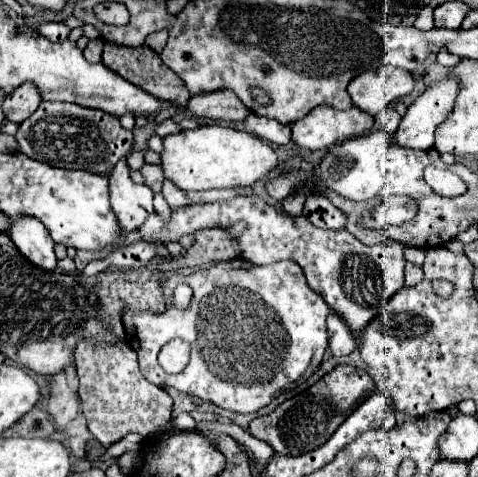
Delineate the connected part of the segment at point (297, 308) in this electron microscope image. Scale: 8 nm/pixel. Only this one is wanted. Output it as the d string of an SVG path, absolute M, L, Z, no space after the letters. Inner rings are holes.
M232 259L210 269L196 271L192 275L172 275L162 283L162 287L166 299L170 301L164 313L124 313L126 341L138 353L142 375L158 387L174 387L234 413L256 413L262 407L270 405L270 401L286 391L294 381L298 381L304 375L306 367L312 363L314 355L320 357L328 347L328 343L318 343L318 339L326 339L326 317L330 313L330 307L308 287L302 269L294 261L252 265L246 259ZM178 283L190 285L194 291L190 307L186 309L174 307L172 301L172 293ZM174 337L190 341L192 359L182 373L168 375L158 365L158 351Z

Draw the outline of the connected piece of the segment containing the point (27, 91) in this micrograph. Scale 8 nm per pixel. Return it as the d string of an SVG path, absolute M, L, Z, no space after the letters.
M24 83L22 87L18 87L12 95L8 95L2 103L2 111L6 115L8 121L12 123L22 123L26 121L36 109L38 109L38 103L40 103L40 93L34 85L30 83Z

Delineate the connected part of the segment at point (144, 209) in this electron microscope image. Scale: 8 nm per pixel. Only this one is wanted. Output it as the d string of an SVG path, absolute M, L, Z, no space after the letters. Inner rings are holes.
M120 159L110 173L110 203L122 227L122 237L136 231L146 221L146 215L154 211L152 197L154 193L150 187L136 185L130 179L126 159Z

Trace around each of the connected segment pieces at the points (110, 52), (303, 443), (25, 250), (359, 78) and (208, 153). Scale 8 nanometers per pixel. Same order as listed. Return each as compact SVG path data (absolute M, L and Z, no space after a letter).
M106 43L104 45L104 65L110 67L112 71L116 71L120 77L126 77L132 85L144 89L146 93L158 97L160 101L168 101L176 107L186 107L188 105L188 99L190 99L190 91L186 89L186 85L182 83L182 79L170 71L160 55L156 51L152 51L150 47L146 45L140 45L140 47L126 47L126 45L116 45L116 43Z
M338 365L308 391L284 401L272 413L260 415L250 421L248 433L260 441L266 441L278 455L304 455L322 447L332 433L346 421L346 417L376 391L372 377L358 367Z
M22 217L18 221L12 221L10 239L18 251L30 259L30 263L42 267L42 271L56 271L58 259L54 255L54 241L38 219Z
M382 65L378 71L366 71L364 75L356 75L348 85L348 93L354 105L370 115L382 113L388 105L404 99L412 89L412 73L390 65Z
M202 125L190 131L178 131L164 139L160 153L160 167L164 177L170 179L182 191L204 189L228 189L240 185L252 185L264 179L278 163L274 149L246 131L236 131L222 125Z

